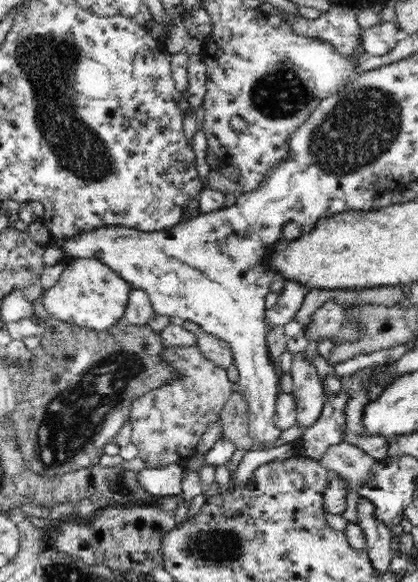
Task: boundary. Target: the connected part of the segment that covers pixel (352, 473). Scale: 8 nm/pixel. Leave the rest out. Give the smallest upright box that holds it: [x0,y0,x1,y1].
[319,443,375,489]

